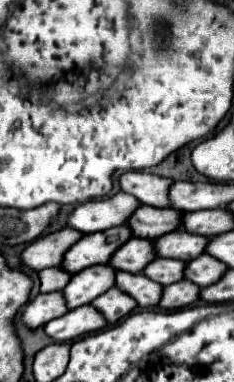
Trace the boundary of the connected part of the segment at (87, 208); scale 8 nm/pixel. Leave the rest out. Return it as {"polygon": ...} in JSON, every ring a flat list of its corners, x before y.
{"polygon":[[117,192,109,198,89,200,75,206,75,210,65,220,65,226,75,228,83,234,107,230,107,228,123,224,137,206,139,202,135,198,123,192]]}

